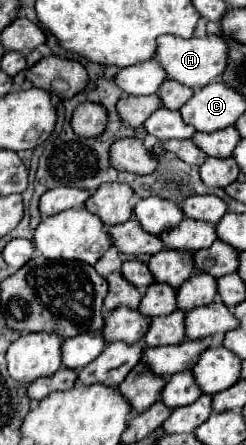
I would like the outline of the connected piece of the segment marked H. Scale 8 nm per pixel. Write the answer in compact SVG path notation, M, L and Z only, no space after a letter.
M165 34L165 36L159 36L157 42L159 42L159 46L157 46L155 58L165 68L167 78L173 78L181 84L187 84L193 90L203 88L213 78L221 76L227 68L229 44L223 36L211 34L211 36L203 36L203 38L179 38L179 36L173 36L173 34Z

